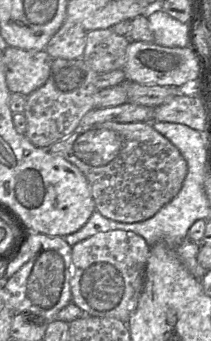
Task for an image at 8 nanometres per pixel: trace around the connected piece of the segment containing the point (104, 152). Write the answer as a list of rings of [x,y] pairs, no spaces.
[[[106,121],[78,126],[72,134],[52,144],[48,150],[62,156],[84,174],[91,187],[96,211],[122,223],[137,223],[154,216],[179,193],[187,174],[187,163],[180,151],[157,132],[150,122]]]

